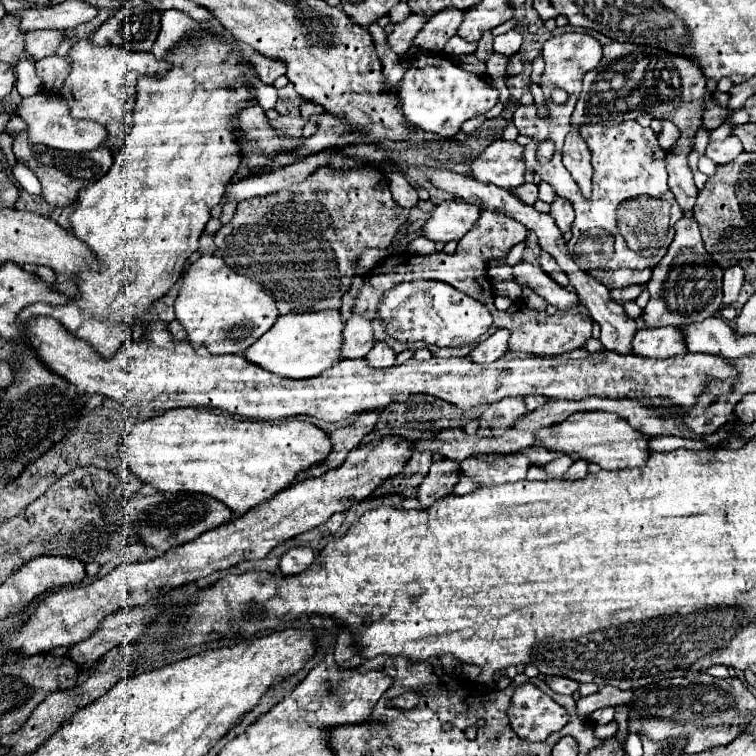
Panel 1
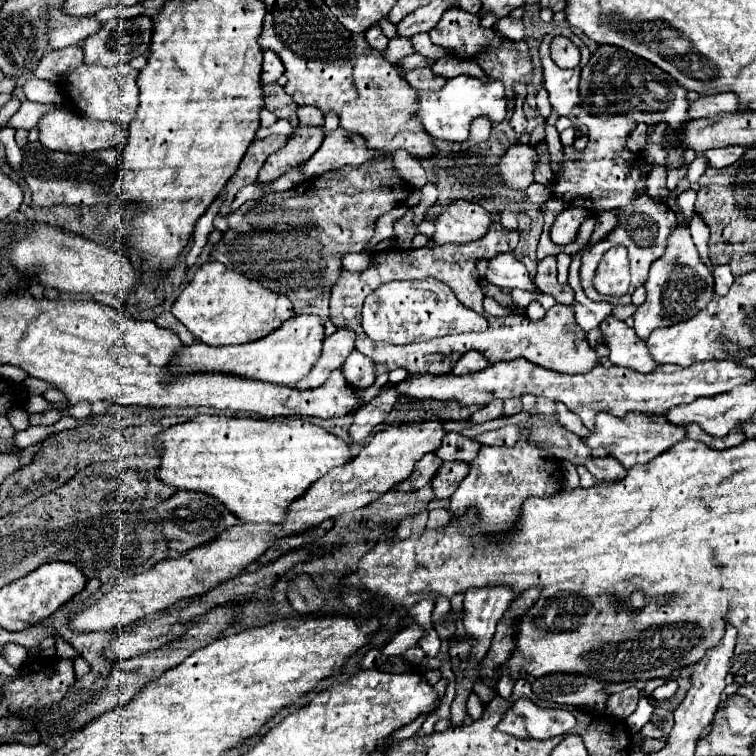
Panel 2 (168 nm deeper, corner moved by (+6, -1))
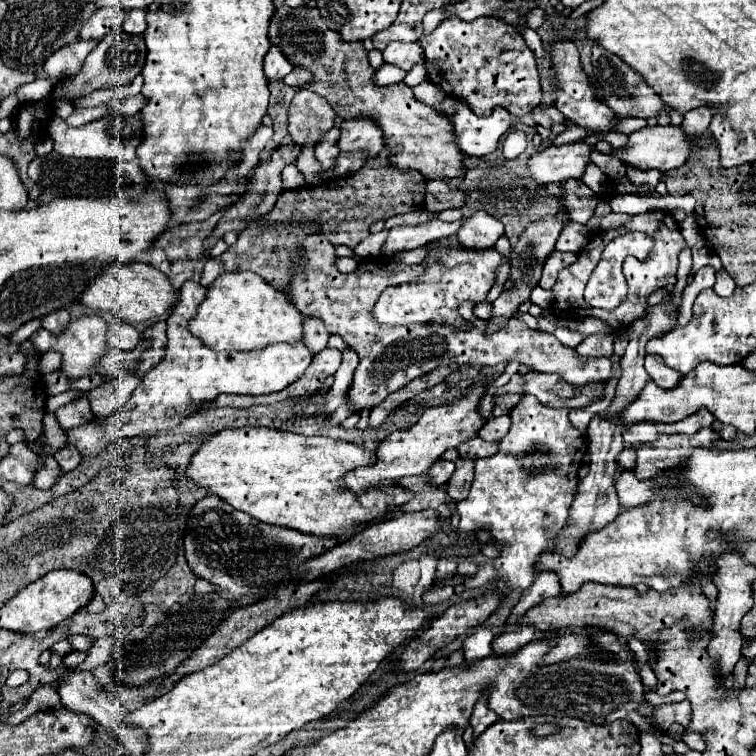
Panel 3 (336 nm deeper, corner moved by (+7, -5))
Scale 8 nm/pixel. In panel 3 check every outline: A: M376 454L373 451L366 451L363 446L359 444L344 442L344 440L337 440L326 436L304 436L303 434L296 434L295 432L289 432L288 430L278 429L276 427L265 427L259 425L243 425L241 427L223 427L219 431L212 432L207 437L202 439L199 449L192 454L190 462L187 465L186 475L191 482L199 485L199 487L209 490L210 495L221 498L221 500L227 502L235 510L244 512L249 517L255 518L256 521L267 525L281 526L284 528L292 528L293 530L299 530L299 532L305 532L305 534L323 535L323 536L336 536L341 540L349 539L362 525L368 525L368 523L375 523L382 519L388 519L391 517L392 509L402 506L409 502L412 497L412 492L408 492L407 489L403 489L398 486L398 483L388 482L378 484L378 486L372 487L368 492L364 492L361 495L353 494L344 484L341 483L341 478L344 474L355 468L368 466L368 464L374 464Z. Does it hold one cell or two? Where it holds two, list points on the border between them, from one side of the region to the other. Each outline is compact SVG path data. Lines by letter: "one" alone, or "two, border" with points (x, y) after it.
A: one

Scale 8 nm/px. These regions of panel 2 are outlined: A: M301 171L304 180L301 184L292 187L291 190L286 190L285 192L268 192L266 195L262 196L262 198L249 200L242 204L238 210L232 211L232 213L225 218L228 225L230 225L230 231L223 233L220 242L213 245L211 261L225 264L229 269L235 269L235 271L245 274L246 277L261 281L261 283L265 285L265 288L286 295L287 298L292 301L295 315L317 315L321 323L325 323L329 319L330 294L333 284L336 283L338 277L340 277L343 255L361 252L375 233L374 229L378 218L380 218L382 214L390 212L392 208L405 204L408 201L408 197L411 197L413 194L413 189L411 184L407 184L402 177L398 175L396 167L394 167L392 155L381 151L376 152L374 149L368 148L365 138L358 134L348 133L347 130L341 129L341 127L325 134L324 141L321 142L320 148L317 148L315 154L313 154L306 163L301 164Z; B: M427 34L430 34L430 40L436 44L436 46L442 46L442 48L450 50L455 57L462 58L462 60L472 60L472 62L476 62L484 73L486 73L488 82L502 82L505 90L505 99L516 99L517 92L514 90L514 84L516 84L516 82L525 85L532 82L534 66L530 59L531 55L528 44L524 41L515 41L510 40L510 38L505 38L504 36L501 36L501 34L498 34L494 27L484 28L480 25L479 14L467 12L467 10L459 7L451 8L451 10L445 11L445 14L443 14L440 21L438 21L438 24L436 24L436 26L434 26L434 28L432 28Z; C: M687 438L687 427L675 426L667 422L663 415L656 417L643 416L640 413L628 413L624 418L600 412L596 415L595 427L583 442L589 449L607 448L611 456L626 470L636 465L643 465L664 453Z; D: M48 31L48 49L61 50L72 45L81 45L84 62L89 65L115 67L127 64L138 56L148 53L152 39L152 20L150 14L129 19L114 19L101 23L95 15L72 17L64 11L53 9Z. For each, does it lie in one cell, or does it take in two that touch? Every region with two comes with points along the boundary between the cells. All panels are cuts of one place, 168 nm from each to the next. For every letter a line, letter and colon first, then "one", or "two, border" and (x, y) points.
A: two, border (376, 152), (369, 160), (360, 165), (329, 169), (320, 175), (304, 178)
B: one
C: one
D: two, border (102, 23), (100, 28), (92, 33), (82, 45)

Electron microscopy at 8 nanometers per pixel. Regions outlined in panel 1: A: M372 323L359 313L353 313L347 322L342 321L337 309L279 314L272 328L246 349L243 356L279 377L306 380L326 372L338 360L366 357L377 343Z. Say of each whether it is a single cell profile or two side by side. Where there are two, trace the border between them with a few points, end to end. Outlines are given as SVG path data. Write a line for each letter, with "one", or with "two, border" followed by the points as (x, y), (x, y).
A: two, border (345, 322), (339, 355), (340, 359)

